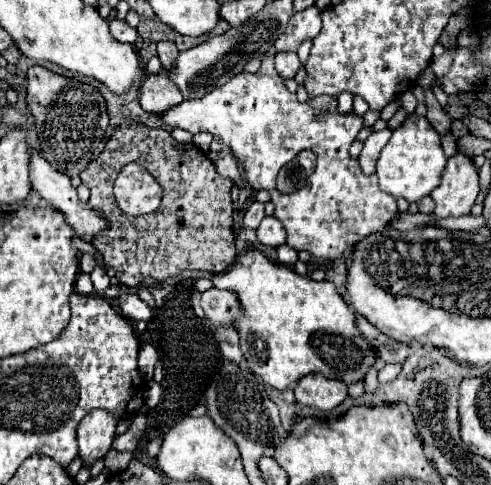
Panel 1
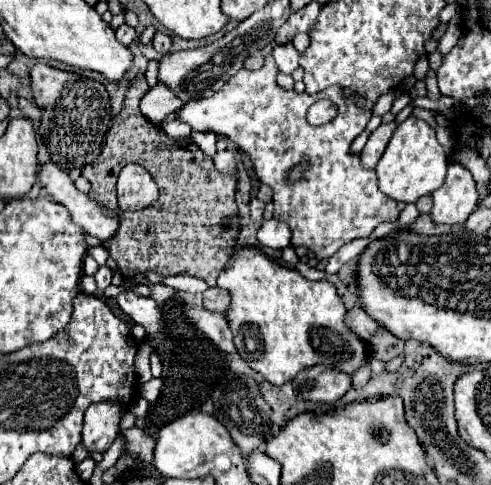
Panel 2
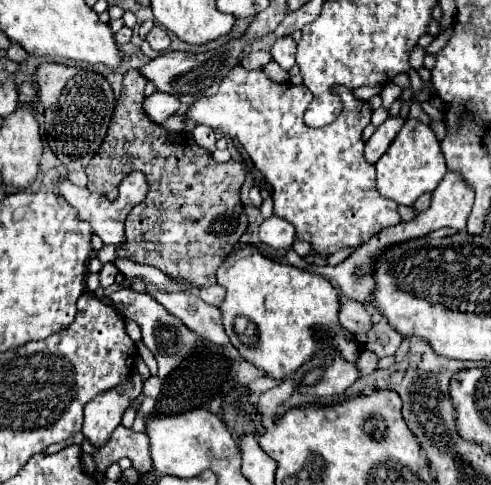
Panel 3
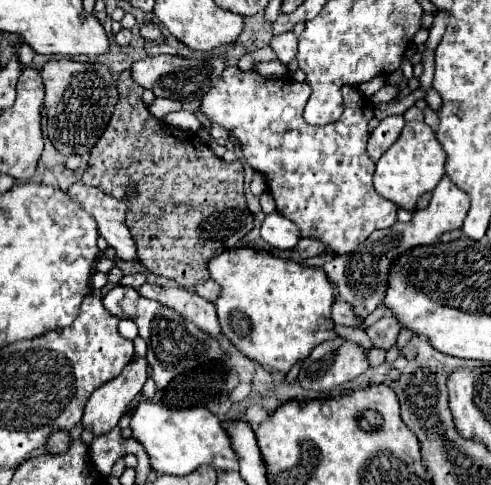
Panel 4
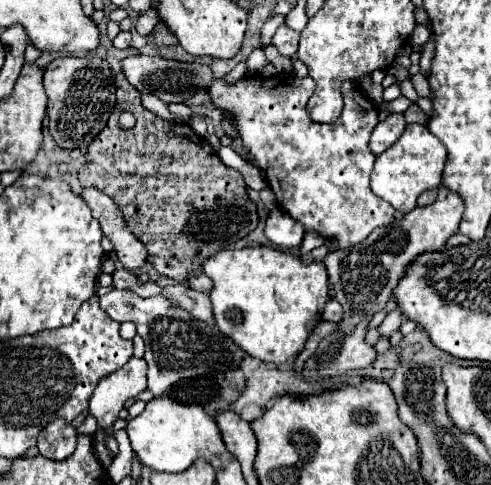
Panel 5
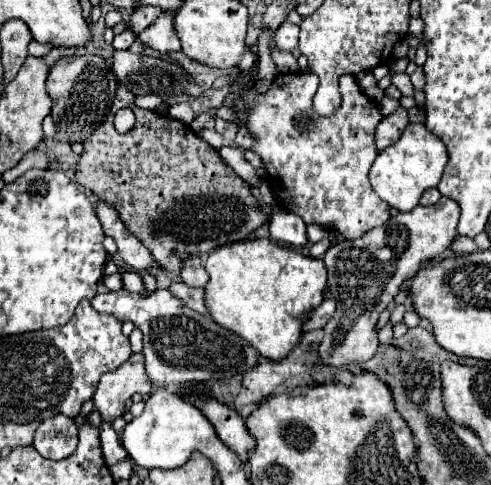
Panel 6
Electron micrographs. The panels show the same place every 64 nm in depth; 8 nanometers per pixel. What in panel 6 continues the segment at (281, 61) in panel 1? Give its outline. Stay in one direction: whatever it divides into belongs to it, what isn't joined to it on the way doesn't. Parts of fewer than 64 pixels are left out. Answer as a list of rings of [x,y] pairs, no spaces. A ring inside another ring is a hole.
[[[288,22],[280,24],[280,28],[274,34],[276,48],[284,50],[284,52],[292,52],[298,46],[298,36],[300,36],[300,28],[298,26],[288,24]]]

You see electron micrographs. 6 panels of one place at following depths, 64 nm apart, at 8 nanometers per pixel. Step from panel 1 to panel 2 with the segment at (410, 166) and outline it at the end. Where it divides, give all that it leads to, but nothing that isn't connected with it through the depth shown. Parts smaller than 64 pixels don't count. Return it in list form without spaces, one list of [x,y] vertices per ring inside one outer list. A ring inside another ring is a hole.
[[[410,116],[392,134],[386,152],[382,154],[376,166],[376,174],[378,174],[380,190],[386,196],[394,198],[396,202],[410,204],[422,198],[424,194],[432,194],[436,188],[442,186],[446,176],[446,166],[448,166],[448,158],[444,154],[444,148],[436,140],[434,128],[430,128],[424,120]]]

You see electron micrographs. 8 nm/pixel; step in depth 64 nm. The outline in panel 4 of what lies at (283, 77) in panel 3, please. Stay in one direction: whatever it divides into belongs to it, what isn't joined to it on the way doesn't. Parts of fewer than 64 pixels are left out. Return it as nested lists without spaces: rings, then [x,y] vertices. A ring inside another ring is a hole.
[[[272,60],[270,64],[256,64],[256,70],[266,78],[280,78],[288,72],[286,66],[280,64],[280,60]]]

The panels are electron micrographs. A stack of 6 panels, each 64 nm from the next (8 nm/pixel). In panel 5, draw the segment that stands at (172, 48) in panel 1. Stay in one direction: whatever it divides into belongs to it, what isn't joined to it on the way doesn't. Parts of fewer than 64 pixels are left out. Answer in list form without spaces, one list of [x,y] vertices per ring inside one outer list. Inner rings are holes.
[[[150,10],[146,14],[140,14],[140,18],[136,20],[136,30],[140,36],[150,36],[154,32],[154,26],[158,22],[158,12],[156,10]]]

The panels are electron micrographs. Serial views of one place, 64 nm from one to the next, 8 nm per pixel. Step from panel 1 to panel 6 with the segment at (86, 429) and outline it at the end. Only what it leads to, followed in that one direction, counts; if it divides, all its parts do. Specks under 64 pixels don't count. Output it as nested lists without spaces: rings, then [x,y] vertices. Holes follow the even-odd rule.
[[[132,354],[120,368],[106,372],[98,382],[92,402],[102,420],[112,422],[114,418],[122,416],[126,400],[132,398],[136,392],[152,392],[142,354]]]

